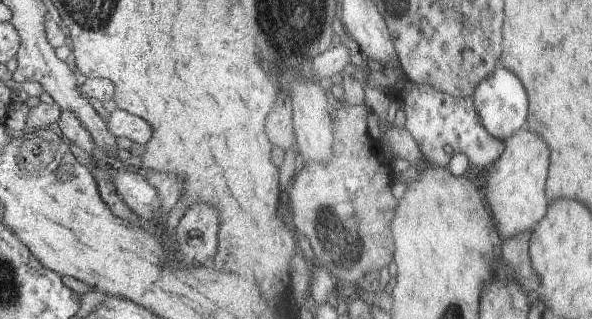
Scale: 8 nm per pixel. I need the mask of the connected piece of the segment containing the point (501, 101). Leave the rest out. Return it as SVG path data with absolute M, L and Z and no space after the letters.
M498 68L498 72L486 80L482 86L478 87L476 94L472 97L474 104L478 108L478 114L480 114L480 122L494 133L498 138L506 140L512 139L522 129L528 126L528 120L530 120L530 94L528 94L528 88L526 84L522 82L522 78L508 70L508 68Z

